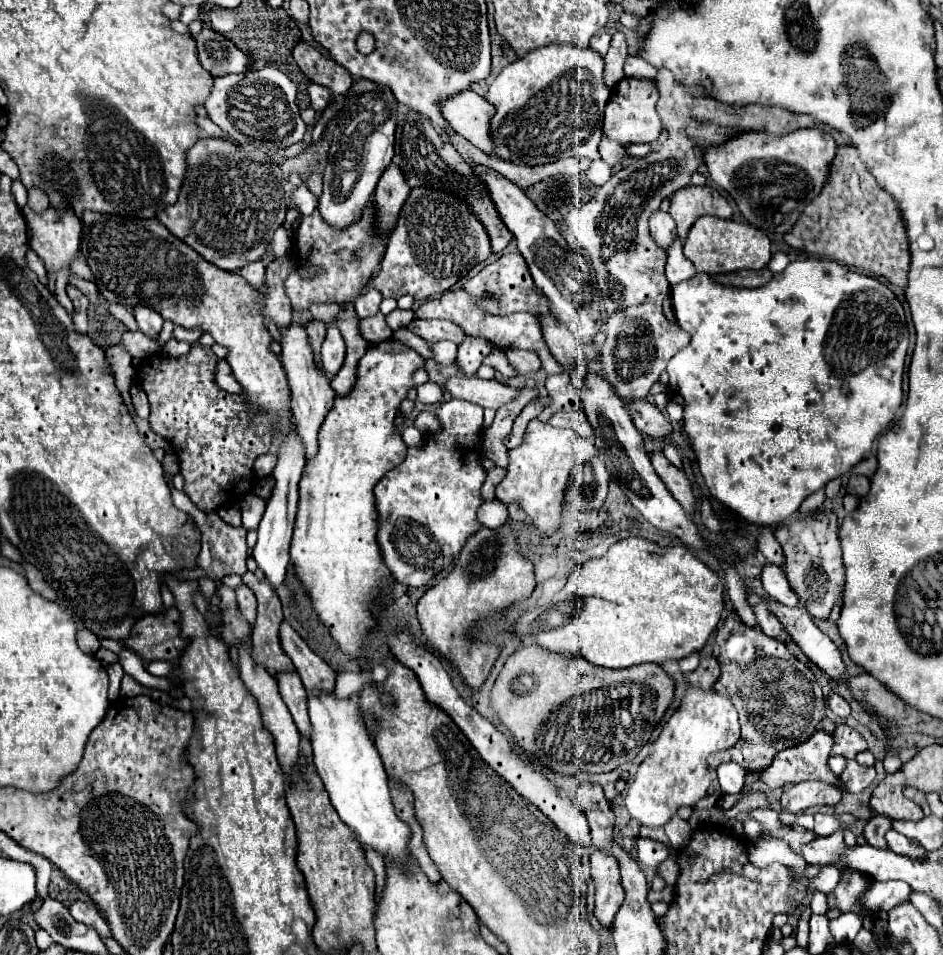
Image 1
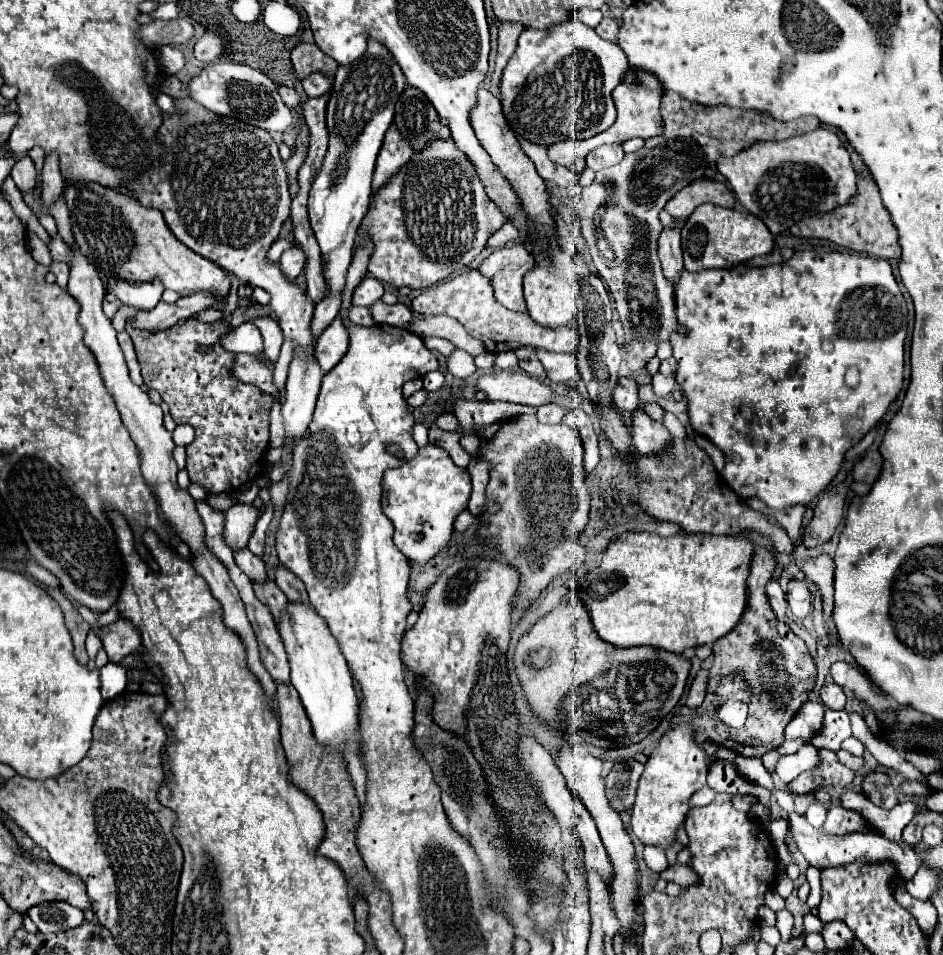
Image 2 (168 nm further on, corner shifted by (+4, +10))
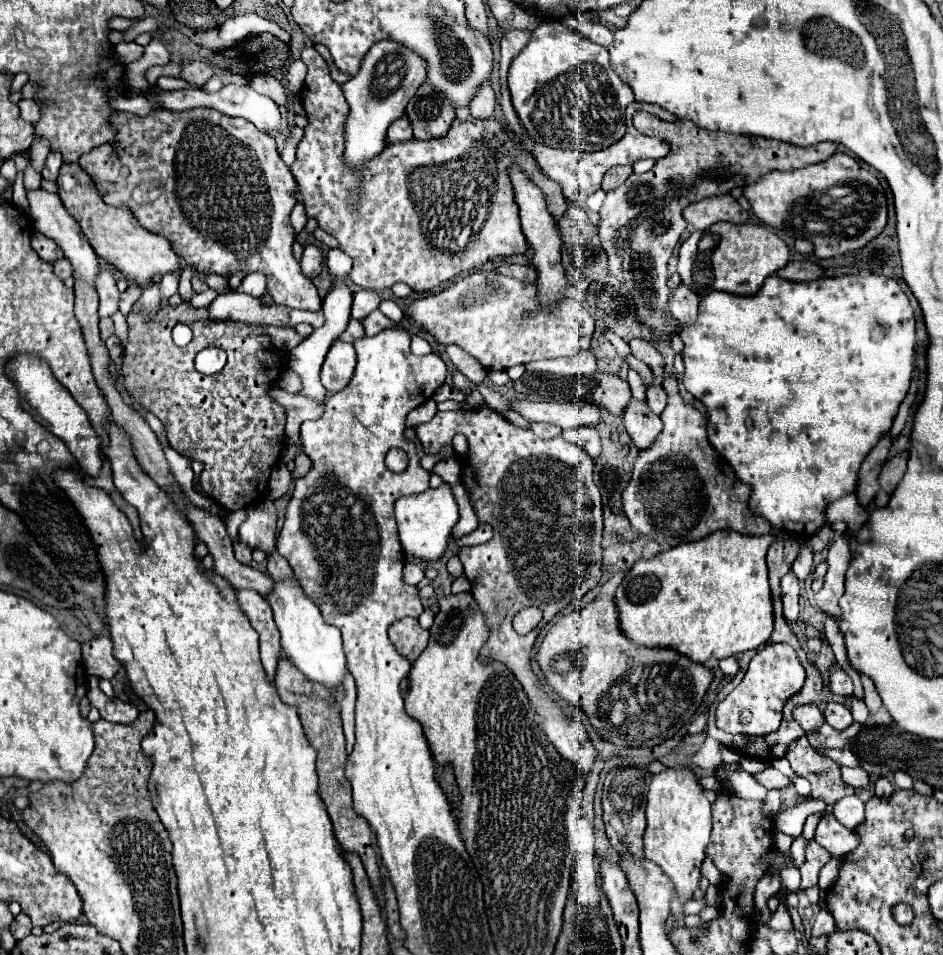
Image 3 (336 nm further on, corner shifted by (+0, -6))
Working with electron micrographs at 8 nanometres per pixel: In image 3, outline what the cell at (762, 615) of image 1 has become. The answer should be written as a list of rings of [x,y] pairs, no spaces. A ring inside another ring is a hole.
[[[793,572],[781,578],[781,602],[783,602],[783,616],[787,622],[795,622],[799,618],[799,580]]]

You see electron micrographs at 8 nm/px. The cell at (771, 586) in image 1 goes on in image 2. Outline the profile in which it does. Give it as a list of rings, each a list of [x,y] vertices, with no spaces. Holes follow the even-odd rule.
[[[792,580],[788,584],[786,591],[789,608],[793,610],[795,616],[805,618],[807,612],[811,610],[812,593],[805,580]]]

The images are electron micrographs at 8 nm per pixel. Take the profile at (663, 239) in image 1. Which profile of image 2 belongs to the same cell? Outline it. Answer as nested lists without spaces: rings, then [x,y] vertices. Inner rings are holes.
[[[679,222],[679,226],[675,230],[663,230],[661,238],[659,238],[659,260],[663,266],[663,274],[667,276],[667,280],[671,280],[671,284],[679,282],[681,270],[683,266],[683,256],[681,256],[681,236],[679,236],[679,228],[683,228],[683,222]]]

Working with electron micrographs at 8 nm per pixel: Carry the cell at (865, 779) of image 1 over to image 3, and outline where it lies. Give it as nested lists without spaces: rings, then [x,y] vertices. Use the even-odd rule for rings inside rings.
[[[841,768],[841,774],[843,774],[843,782],[853,786],[855,790],[861,790],[869,784],[869,774],[863,770],[863,768]]]

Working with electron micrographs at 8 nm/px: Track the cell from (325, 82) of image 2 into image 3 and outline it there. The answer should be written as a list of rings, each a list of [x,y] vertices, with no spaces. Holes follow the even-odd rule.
[[[307,46],[303,52],[301,52],[301,60],[307,64],[307,78],[305,78],[305,86],[301,90],[301,102],[303,102],[303,108],[307,110],[309,114],[309,124],[307,128],[304,128],[304,136],[297,146],[297,160],[293,162],[291,166],[291,172],[295,176],[295,180],[299,182],[299,188],[301,188],[301,194],[303,194],[303,204],[305,204],[305,210],[307,210],[307,216],[315,216],[319,226],[323,228],[327,234],[335,236],[339,246],[353,258],[353,268],[351,268],[351,280],[361,286],[361,288],[367,288],[367,290],[385,290],[385,288],[391,288],[393,284],[397,282],[403,282],[407,284],[411,290],[415,292],[437,292],[445,282],[457,278],[461,272],[467,272],[467,270],[473,270],[473,268],[479,268],[483,266],[485,262],[489,262],[491,258],[495,256],[515,256],[515,254],[523,254],[527,250],[527,240],[519,228],[519,208],[513,200],[513,188],[511,188],[511,182],[509,182],[509,176],[507,176],[507,168],[511,166],[511,162],[519,162],[519,166],[523,170],[527,170],[527,174],[535,180],[535,184],[539,184],[539,188],[543,190],[543,194],[547,196],[547,206],[551,208],[551,214],[555,216],[555,220],[559,216],[563,216],[567,212],[567,202],[565,198],[561,196],[561,188],[559,184],[555,184],[553,180],[549,180],[547,176],[543,176],[539,170],[537,170],[537,164],[533,160],[533,156],[529,156],[521,144],[517,144],[515,140],[511,140],[503,126],[497,122],[497,120],[467,120],[463,124],[459,124],[457,120],[453,122],[451,130],[447,136],[439,138],[439,140],[429,140],[429,142],[419,142],[419,140],[411,140],[411,144],[395,144],[395,146],[389,146],[381,152],[381,156],[377,156],[371,164],[367,164],[367,180],[363,184],[363,200],[359,202],[359,216],[351,216],[345,208],[345,202],[347,202],[347,192],[351,190],[351,184],[355,184],[355,180],[351,180],[351,172],[347,172],[347,168],[343,168],[343,116],[347,116],[347,102],[345,102],[345,96],[339,88],[337,82],[331,80],[329,76],[329,66],[325,64],[325,60],[317,54],[317,50],[313,46]]]

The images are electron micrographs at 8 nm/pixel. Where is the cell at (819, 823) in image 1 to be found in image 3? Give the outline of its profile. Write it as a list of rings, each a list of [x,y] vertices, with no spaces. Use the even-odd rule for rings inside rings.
[[[827,812],[815,830],[815,842],[821,844],[823,848],[827,848],[833,854],[833,858],[841,858],[843,854],[855,849],[861,840],[855,830],[843,828],[835,820],[835,816],[831,816]]]

